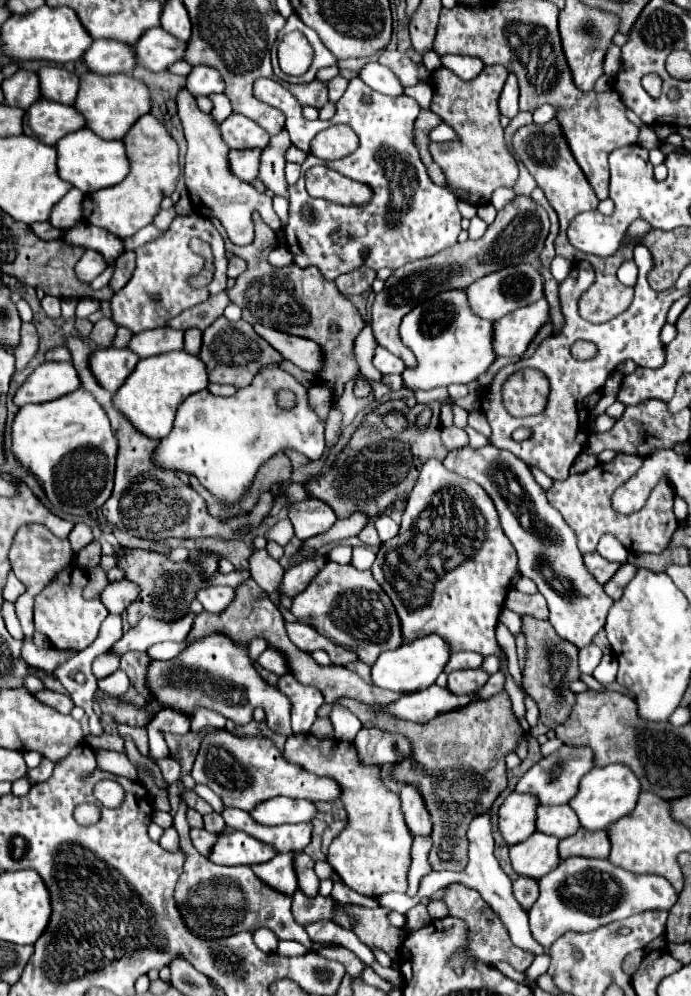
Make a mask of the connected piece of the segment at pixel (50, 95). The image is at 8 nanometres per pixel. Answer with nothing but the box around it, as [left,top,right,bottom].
[37,66,79,104]

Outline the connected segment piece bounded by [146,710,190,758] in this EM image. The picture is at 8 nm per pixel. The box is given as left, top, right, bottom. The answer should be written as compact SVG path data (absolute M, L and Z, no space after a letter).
M161 710L153 720L146 726L149 739L149 750L151 756L163 758L167 756L167 744L163 734L172 732L184 735L190 730L190 719L188 716L175 712L175 710Z

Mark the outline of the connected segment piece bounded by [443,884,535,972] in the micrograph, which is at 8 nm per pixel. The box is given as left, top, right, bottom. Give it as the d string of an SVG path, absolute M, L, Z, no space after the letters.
M449 884L447 886L447 892L445 892L445 898L443 902L449 906L449 914L451 916L459 916L459 918L465 918L467 926L469 926L469 950L473 954L473 958L479 958L487 964L495 964L499 960L505 960L509 962L515 970L519 972L525 972L531 962L535 960L535 954L529 952L529 950L523 950L519 946L515 946L509 938L509 932L507 928L503 926L501 918L491 910L491 906L477 894L477 890L471 890L463 884Z

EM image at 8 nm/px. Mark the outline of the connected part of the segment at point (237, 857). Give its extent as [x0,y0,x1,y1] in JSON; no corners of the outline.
[209,832,277,866]

